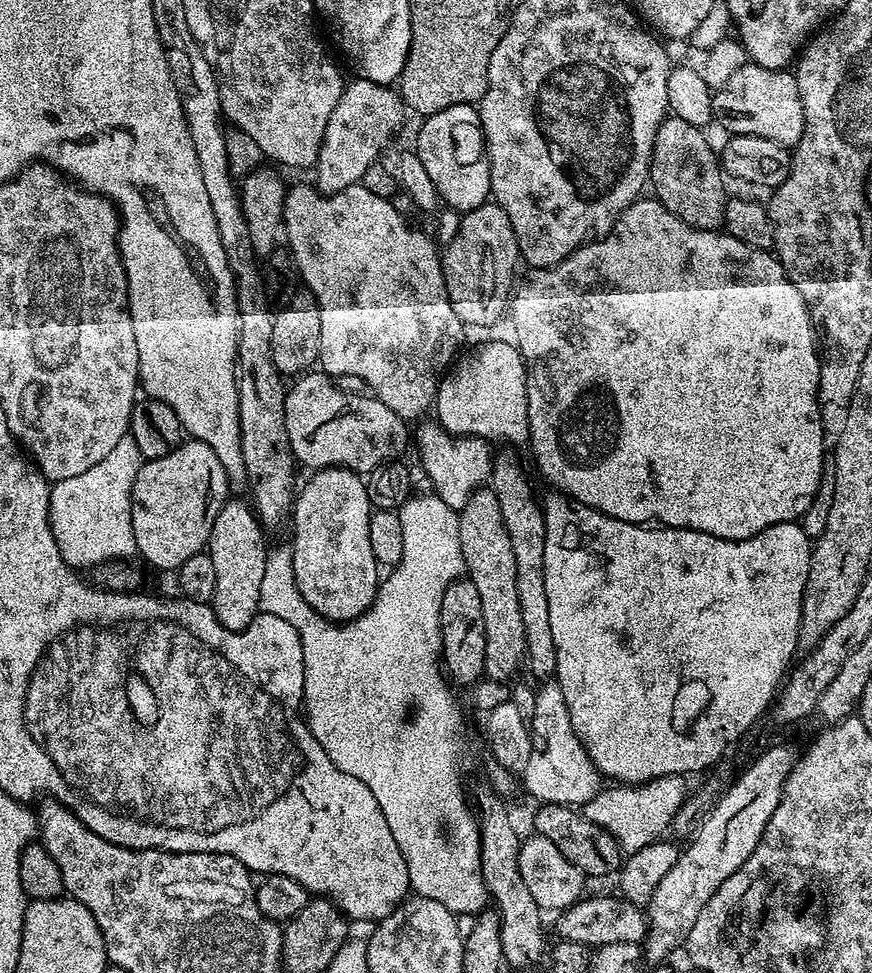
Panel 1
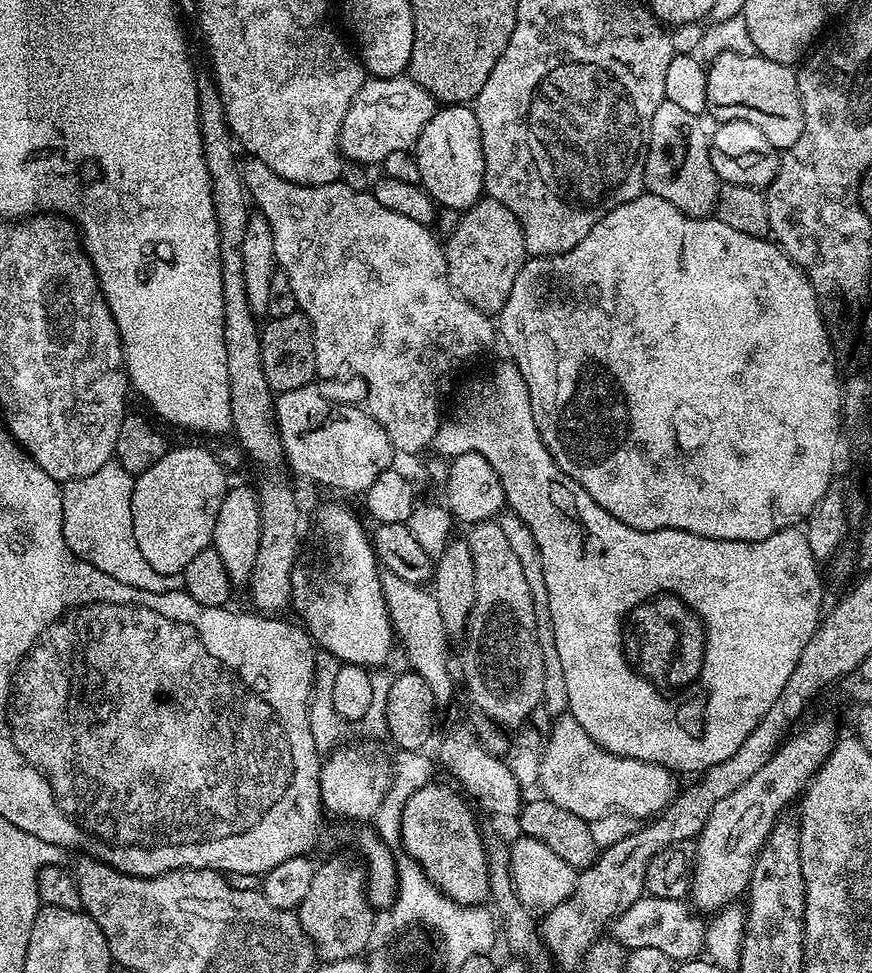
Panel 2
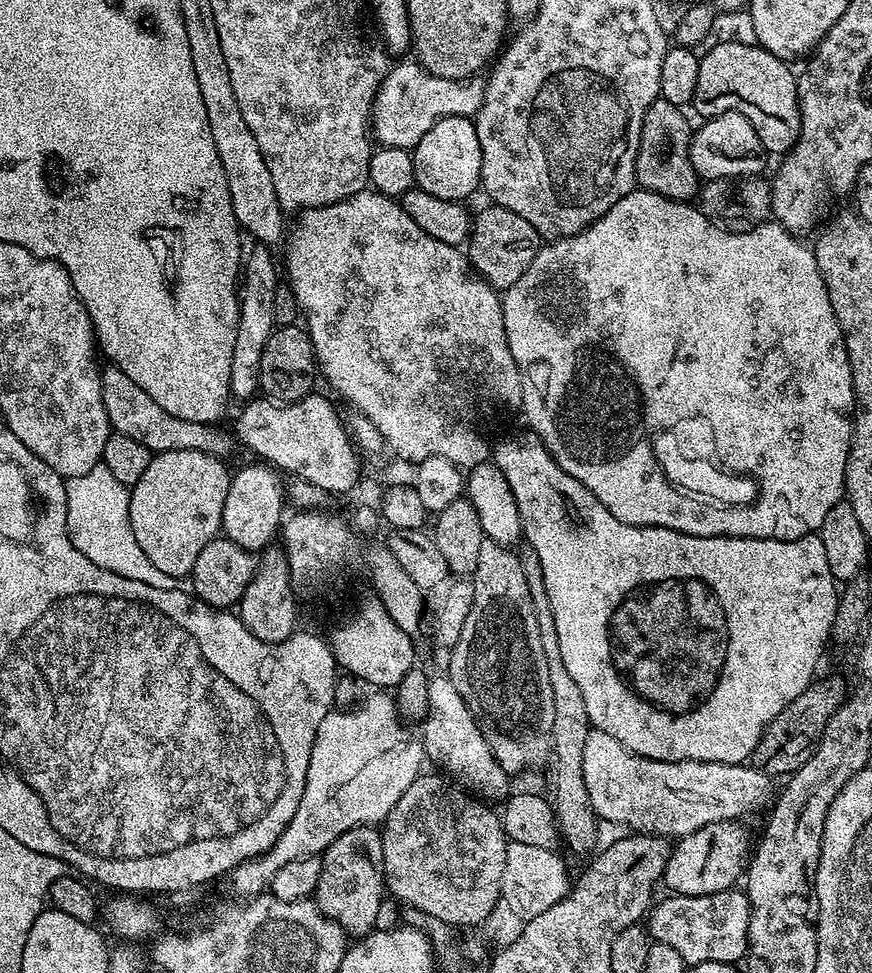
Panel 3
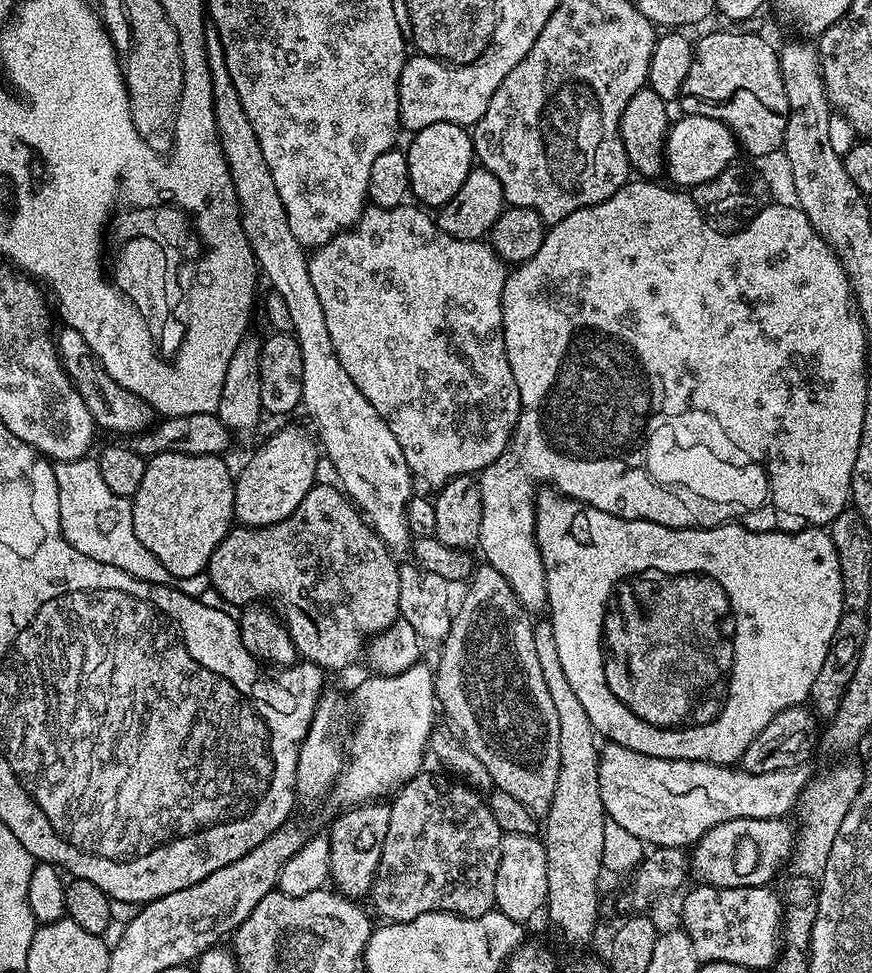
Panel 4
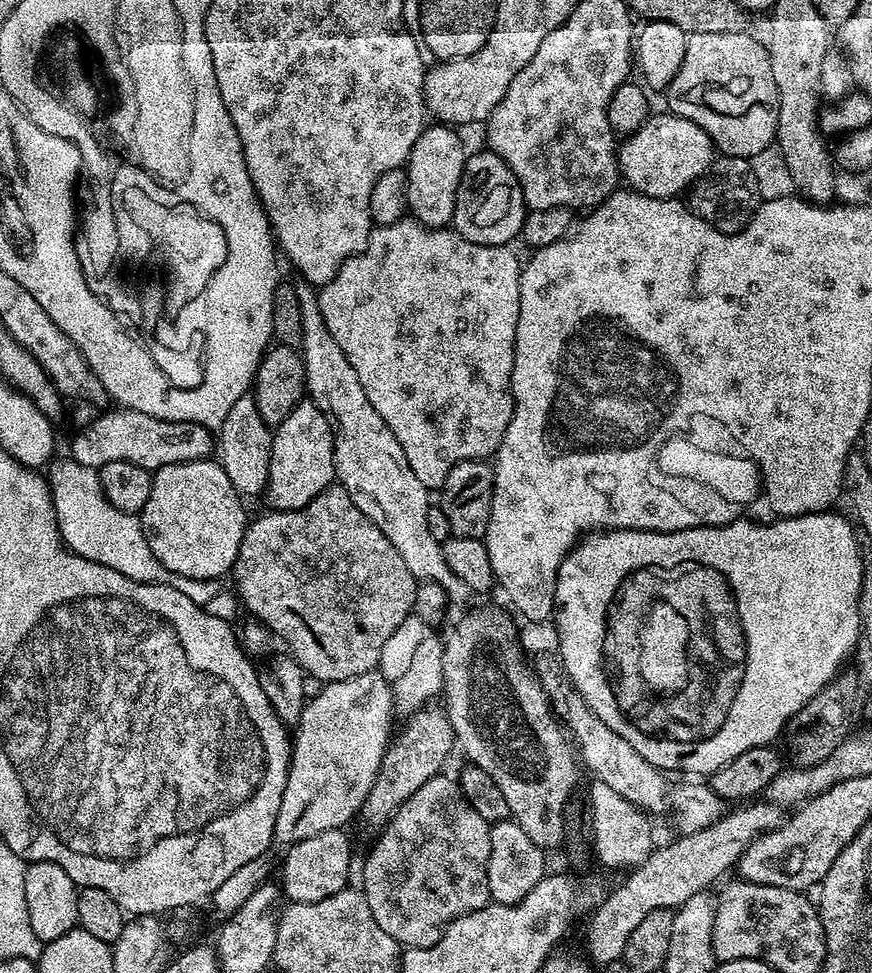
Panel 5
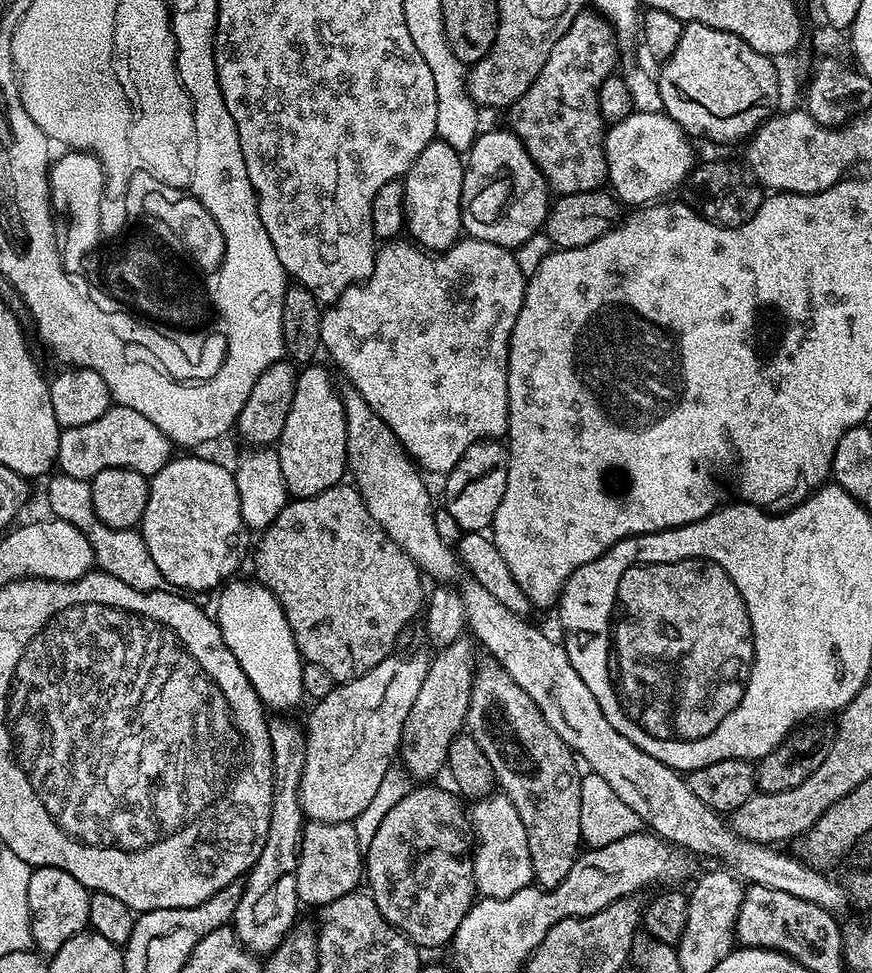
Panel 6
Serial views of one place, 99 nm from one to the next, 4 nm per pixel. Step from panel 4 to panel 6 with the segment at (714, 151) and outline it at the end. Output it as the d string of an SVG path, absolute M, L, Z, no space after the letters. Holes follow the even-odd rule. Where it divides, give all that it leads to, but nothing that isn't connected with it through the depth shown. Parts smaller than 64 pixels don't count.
M633 110L617 124L608 124L604 134L607 183L616 199L624 206L647 206L659 201L663 192L672 192L679 184L681 187L698 160L692 153L691 143L684 127L665 111L644 113Z

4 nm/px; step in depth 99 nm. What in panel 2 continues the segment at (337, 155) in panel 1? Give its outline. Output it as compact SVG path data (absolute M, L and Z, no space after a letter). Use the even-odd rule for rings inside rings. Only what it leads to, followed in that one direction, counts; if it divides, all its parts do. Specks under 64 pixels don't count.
M407 74L365 79L342 122L340 155L351 163L353 160L356 164L379 165L386 154L394 154L394 150L415 149L426 122L430 122L437 107L436 99Z

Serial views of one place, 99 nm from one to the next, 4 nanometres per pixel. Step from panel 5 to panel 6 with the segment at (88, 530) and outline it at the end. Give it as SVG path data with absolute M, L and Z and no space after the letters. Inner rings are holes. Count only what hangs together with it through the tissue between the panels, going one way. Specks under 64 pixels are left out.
M56 474L48 482L51 515L57 520L65 520L78 526L81 532L88 535L92 557L99 571L109 572L114 578L126 582L126 586L134 586L134 590L159 592L169 587L166 578L162 578L162 570L158 570L154 558L150 558L150 550L146 550L146 542L139 531L130 528L111 528L96 519L96 511L92 505L92 486L89 481Z

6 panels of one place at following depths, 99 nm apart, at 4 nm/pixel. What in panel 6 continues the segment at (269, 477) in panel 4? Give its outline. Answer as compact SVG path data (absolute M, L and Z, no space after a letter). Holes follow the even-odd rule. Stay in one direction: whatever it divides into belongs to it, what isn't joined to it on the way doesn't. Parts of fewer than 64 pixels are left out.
M312 362L299 369L294 402L275 445L289 497L301 500L322 494L330 486L341 483L348 468L348 435L340 393L337 385L332 385L331 374L318 365Z

